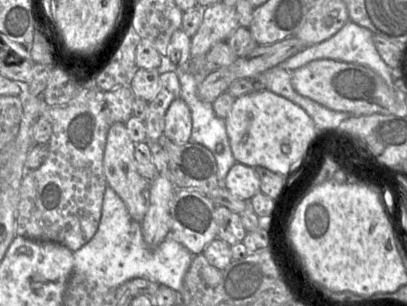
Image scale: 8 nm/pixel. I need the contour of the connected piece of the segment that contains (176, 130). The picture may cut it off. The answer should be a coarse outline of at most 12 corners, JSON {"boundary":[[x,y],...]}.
{"boundary":[[175,99],[164,117],[163,136],[189,142],[191,111]]}

